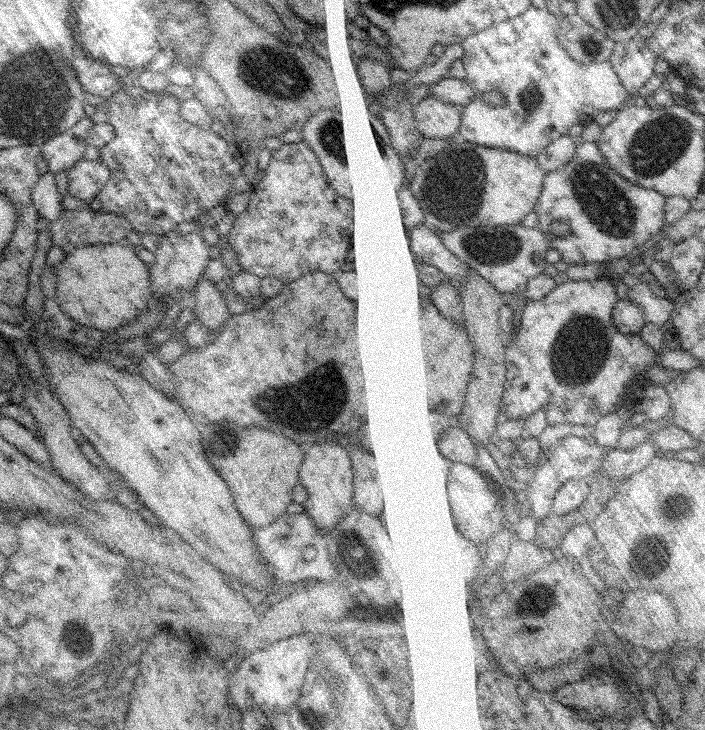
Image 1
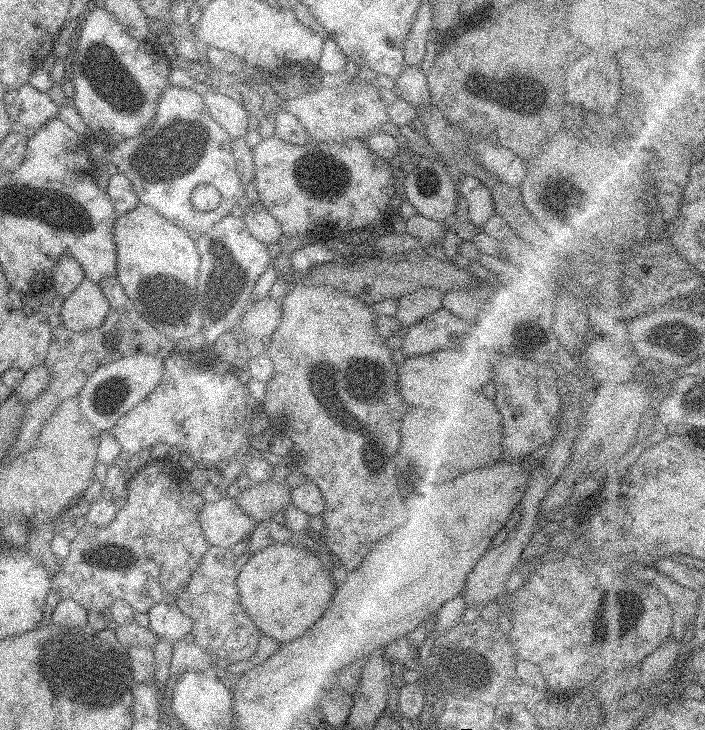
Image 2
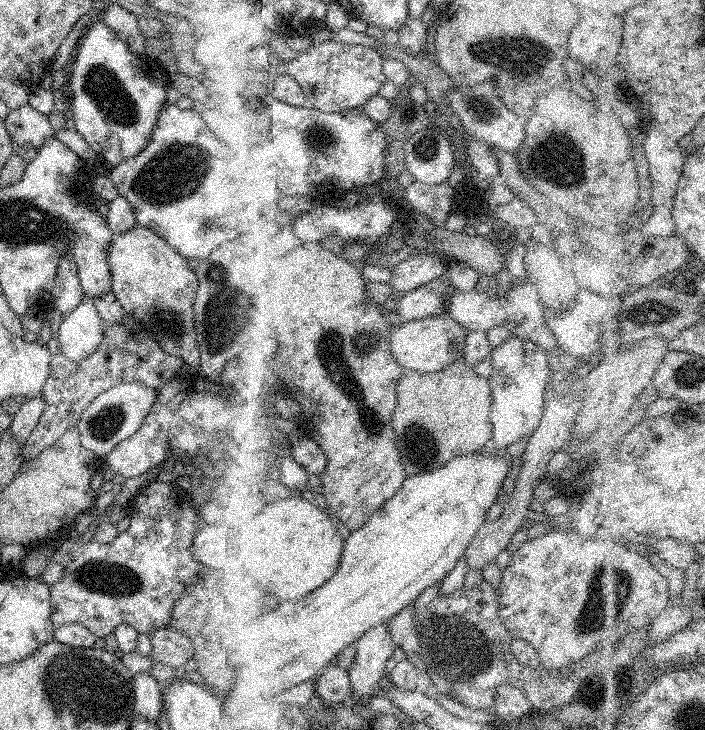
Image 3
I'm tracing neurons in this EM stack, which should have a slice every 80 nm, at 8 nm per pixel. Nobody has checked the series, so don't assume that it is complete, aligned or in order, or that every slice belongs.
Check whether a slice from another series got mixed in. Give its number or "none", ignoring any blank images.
none

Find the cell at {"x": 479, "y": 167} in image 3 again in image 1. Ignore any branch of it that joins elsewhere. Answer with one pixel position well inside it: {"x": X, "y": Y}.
{"x": 571, "y": 495}

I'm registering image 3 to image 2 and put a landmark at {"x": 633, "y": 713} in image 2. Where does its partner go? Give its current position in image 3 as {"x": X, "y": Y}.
{"x": 630, "y": 690}

